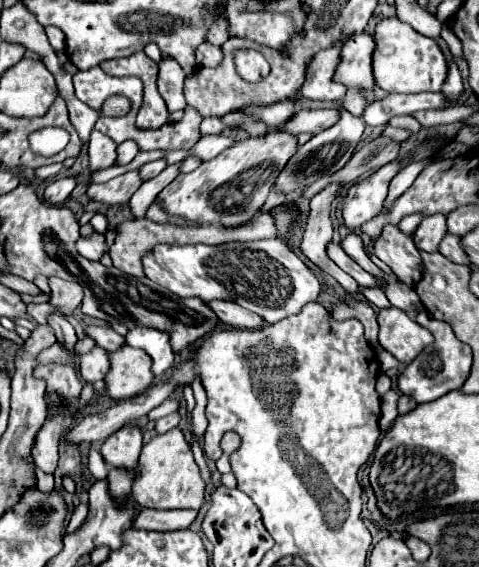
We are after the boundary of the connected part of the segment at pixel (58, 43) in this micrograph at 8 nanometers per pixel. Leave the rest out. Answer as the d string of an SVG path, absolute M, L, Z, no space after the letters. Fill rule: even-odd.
M47 27L45 29L47 37L49 37L49 43L55 47L55 51L65 51L65 35L61 29L57 27Z

